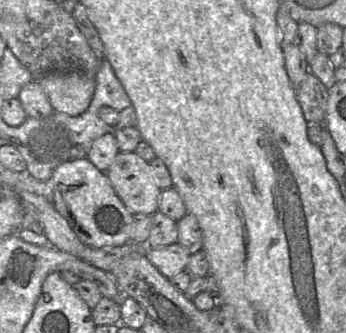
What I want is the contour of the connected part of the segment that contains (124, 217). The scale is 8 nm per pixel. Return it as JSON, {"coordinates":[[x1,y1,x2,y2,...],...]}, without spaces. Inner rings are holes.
{"coordinates":[[76,159,60,164,49,181,52,202,58,213,87,246,117,247,130,242,133,213,115,192,105,172,97,169,89,159]]}

